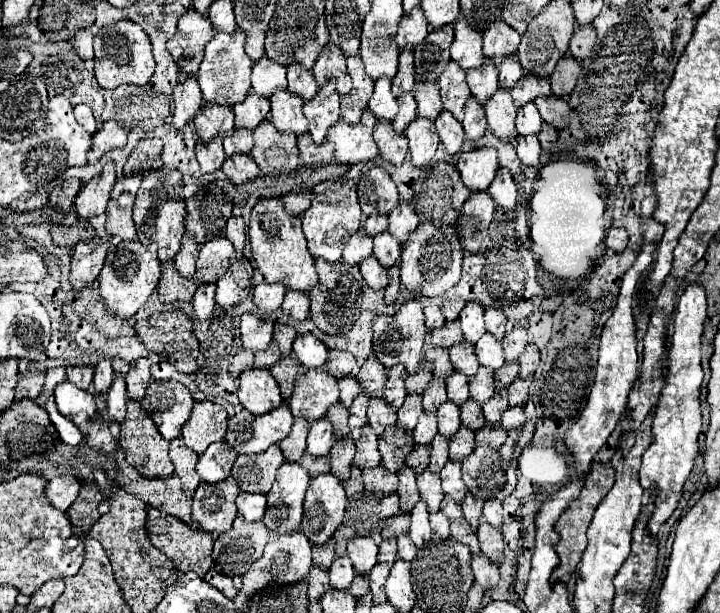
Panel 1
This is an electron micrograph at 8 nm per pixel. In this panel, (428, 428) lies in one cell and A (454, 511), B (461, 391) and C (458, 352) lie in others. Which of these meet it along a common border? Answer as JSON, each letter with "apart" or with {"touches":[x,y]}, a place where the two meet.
{"A":"apart","B":"apart","C":"apart"}

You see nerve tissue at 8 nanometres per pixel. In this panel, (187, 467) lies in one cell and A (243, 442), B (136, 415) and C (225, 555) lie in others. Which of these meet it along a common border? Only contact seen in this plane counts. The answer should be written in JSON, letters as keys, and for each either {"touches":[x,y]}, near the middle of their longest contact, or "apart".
{"A":"apart","B":{"touches":[170,458]},"C":"apart"}

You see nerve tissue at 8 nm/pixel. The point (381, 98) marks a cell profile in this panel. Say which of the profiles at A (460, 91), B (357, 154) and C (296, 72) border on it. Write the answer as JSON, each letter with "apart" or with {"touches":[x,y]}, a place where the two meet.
{"A":"apart","B":{"touches":[373,113]},"C":"apart"}

